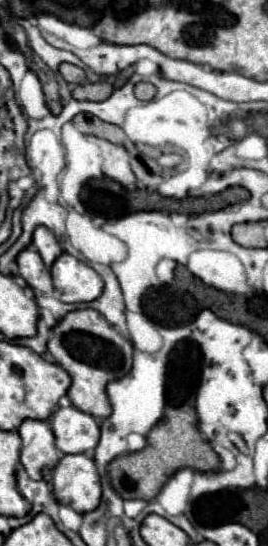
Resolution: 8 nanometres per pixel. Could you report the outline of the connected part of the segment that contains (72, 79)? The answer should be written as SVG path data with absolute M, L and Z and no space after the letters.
M61 64L61 66L59 66L59 72L61 72L61 76L63 76L69 84L85 84L85 82L87 82L85 72L83 72L79 66Z

